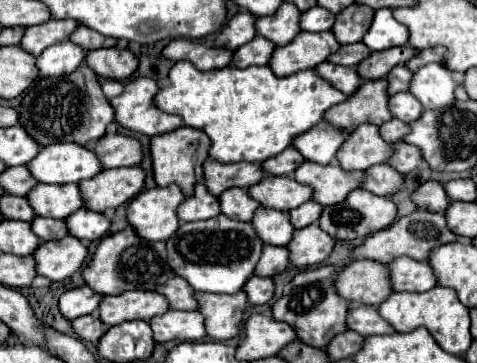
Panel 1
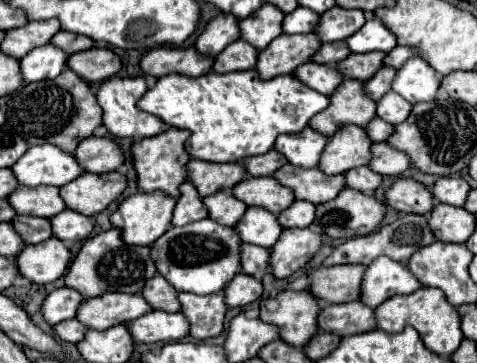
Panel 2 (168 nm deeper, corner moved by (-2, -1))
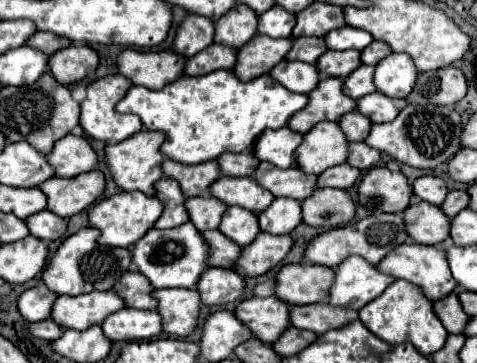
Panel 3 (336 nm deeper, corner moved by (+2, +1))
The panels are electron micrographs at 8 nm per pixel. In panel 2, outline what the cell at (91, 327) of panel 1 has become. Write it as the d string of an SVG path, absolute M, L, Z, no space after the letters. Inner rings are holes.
M76 318L64 320L64 322L56 324L54 330L56 330L56 334L58 334L60 340L64 340L64 342L74 342L74 344L78 344L80 338L84 338L84 334L88 332L88 328L84 328L84 324L82 324L80 320L76 320Z

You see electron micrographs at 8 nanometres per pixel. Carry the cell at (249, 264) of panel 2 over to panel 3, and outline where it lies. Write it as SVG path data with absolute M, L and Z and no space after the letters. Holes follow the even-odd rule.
M218 230L202 232L202 236L204 240L208 240L208 246L212 246L212 258L208 258L208 264L218 268L232 268L236 258L240 256L240 246Z

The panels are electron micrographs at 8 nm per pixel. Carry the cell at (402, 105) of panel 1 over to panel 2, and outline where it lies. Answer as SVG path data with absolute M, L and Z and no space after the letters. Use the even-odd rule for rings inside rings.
M390 90L382 100L378 100L376 114L382 120L392 122L394 126L400 124L400 122L404 122L410 112L412 112L412 104L408 104L406 98L400 98L400 94L396 94L394 90Z

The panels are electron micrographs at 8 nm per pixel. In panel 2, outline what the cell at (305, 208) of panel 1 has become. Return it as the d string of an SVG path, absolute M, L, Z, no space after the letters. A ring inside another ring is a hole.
M296 200L290 208L286 208L278 220L284 228L306 228L312 224L314 220L314 212L316 206L312 202L304 202L304 200Z

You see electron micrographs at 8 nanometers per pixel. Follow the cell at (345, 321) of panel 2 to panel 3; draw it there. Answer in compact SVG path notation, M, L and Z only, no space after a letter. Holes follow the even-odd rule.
M330 304L290 306L290 324L300 330L310 330L316 334L328 332L330 328L340 328L356 318L358 318L358 312L336 308Z

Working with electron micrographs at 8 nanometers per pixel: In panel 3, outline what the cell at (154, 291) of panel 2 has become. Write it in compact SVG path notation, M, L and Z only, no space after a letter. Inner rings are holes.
M126 272L124 278L120 278L120 284L112 288L128 308L138 310L156 310L156 300L150 296L152 286L140 272Z

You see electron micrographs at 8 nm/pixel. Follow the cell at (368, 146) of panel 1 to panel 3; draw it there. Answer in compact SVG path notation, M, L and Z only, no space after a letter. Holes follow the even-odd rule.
M336 122L316 124L316 128L312 128L310 132L304 134L300 148L296 148L296 166L302 172L316 174L316 176L322 174L326 168L332 168L336 164L344 164L346 158L348 158L348 140L344 138L344 134L340 132L340 126Z

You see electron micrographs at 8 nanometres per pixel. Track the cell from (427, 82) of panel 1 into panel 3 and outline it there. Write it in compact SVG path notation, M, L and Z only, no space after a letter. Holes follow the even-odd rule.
M390 54L374 70L376 90L388 98L406 98L416 82L416 68L406 54Z

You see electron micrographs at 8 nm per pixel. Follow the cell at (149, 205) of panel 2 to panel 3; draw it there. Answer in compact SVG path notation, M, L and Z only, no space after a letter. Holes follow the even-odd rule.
M120 192L110 198L100 200L94 204L88 212L88 222L92 228L100 230L98 242L102 246L120 246L120 248L132 248L160 218L164 206L156 196L146 196L142 192Z

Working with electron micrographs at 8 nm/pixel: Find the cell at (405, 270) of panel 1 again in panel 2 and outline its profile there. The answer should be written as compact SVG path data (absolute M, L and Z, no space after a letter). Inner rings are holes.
M380 256L366 266L360 300L366 306L376 308L384 300L396 294L412 294L416 288L420 288L420 282L410 270L406 270L406 264L388 256Z

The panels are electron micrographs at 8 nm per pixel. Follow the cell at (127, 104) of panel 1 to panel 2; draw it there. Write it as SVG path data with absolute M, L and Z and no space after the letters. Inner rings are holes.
M136 76L136 78L108 78L102 82L96 98L98 104L102 106L104 112L104 126L108 128L110 134L120 136L120 138L148 138L148 136L156 136L164 130L168 130L168 126L164 126L164 122L160 122L160 118L148 114L148 112L140 112L140 108L136 106L136 100L140 100L148 90L148 84L144 80L144 76Z

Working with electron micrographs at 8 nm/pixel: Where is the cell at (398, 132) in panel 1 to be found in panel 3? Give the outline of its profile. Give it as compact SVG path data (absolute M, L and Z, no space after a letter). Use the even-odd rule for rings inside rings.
M346 112L344 116L340 116L338 126L342 128L348 142L362 142L370 132L372 122L360 112Z

